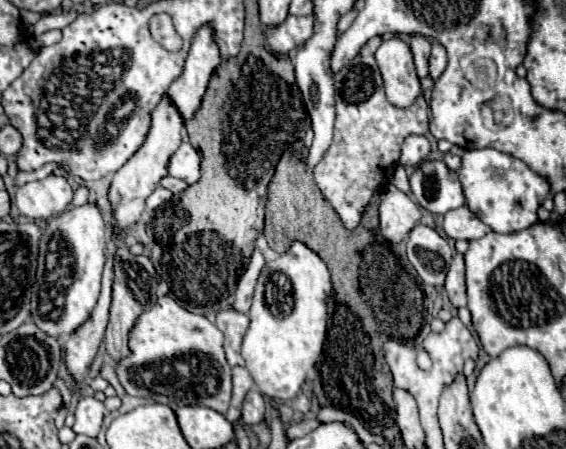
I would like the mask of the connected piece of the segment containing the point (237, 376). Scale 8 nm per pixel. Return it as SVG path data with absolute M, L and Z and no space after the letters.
M235 366L233 368L233 398L231 398L231 406L229 406L229 412L225 414L225 418L229 422L241 418L241 404L243 404L243 398L245 394L253 388L253 378L249 374L247 368L243 366Z

